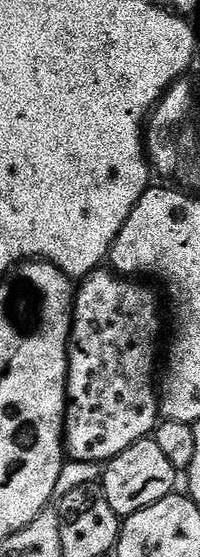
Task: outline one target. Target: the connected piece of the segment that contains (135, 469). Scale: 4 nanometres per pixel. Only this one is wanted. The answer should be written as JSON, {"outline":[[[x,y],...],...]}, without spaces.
{"outline":[[[146,437],[135,441],[135,445],[123,449],[123,453],[119,453],[104,464],[99,482],[111,509],[115,509],[117,515],[124,517],[139,513],[139,509],[147,509],[147,505],[155,505],[155,501],[163,501],[163,497],[174,494],[176,487],[173,486],[176,485],[177,479],[179,479],[179,472],[173,468],[171,461],[167,461],[166,454],[159,449],[159,445],[154,439]]]}

